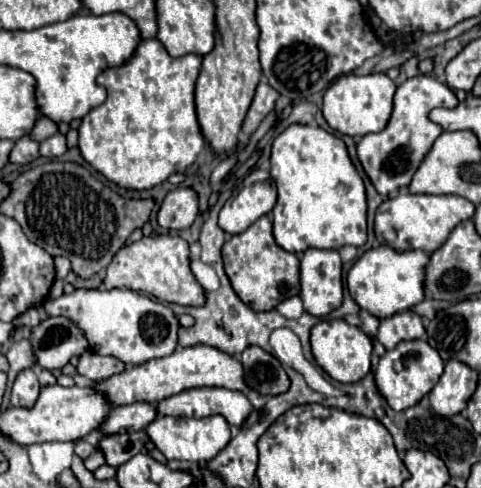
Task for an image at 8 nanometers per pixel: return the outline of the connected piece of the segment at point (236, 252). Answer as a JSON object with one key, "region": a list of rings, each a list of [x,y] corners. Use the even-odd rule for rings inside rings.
{"region":[[[266,215],[252,223],[244,233],[232,235],[232,239],[222,247],[222,259],[236,295],[254,311],[270,311],[280,301],[300,293],[300,261],[294,253],[288,253],[276,245],[272,223]]]}

